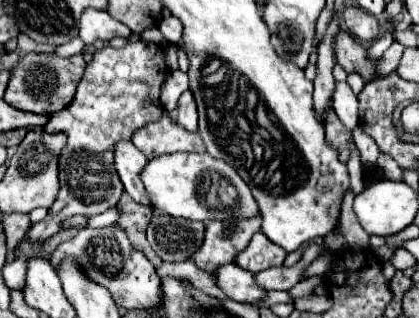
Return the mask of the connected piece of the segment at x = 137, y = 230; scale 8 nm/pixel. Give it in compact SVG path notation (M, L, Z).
M125 192L123 198L119 200L119 208L121 208L121 218L119 218L117 226L121 226L121 228L127 232L131 244L133 244L135 248L143 250L145 256L151 260L151 264L153 264L155 268L161 266L159 256L155 256L155 252L151 250L151 246L149 246L147 240L145 240L145 228L147 228L147 224L149 224L151 214L153 214L151 208L137 204L135 200L131 200L131 196L129 196L127 192Z

